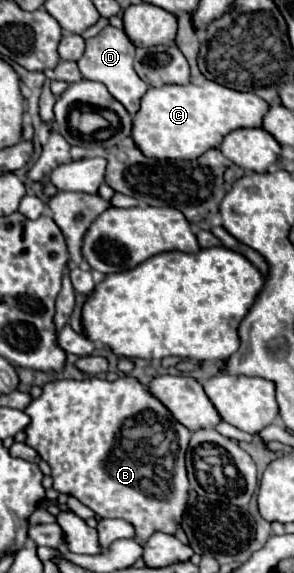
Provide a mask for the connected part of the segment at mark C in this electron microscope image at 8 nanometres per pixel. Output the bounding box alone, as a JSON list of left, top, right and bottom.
[130,82,268,160]

